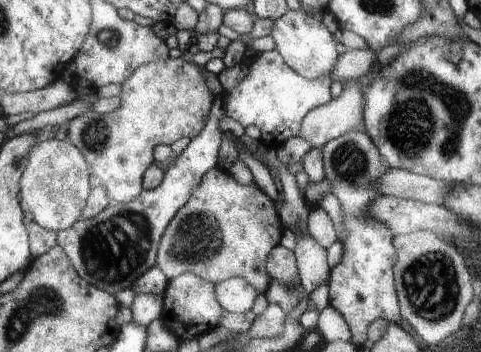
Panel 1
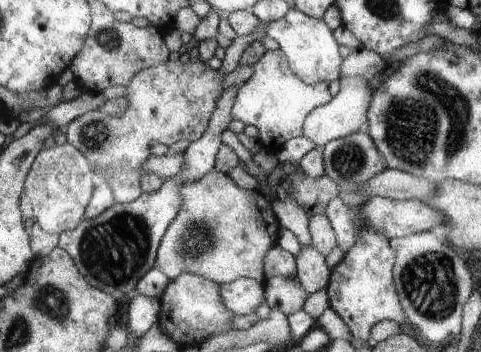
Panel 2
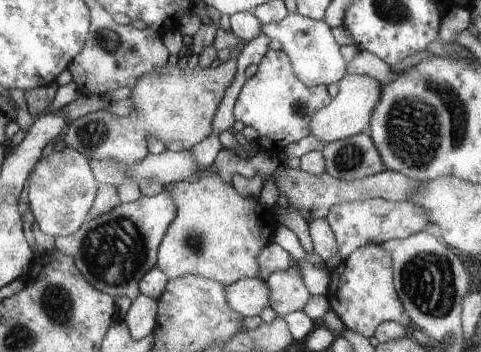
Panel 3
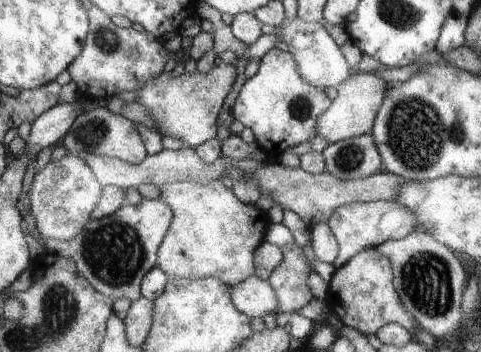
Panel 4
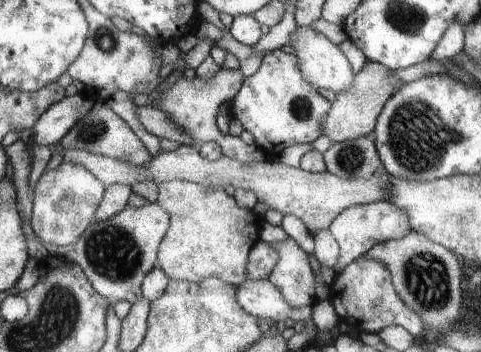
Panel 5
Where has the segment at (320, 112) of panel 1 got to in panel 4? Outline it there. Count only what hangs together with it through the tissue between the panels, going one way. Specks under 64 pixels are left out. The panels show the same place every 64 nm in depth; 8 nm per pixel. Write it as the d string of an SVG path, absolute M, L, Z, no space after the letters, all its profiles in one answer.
M353 74L349 80L343 80L337 88L337 96L331 100L329 108L321 112L315 120L315 132L325 142L335 144L341 140L351 140L357 136L365 136L373 128L373 120L381 108L381 102L385 100L387 82L377 74Z

